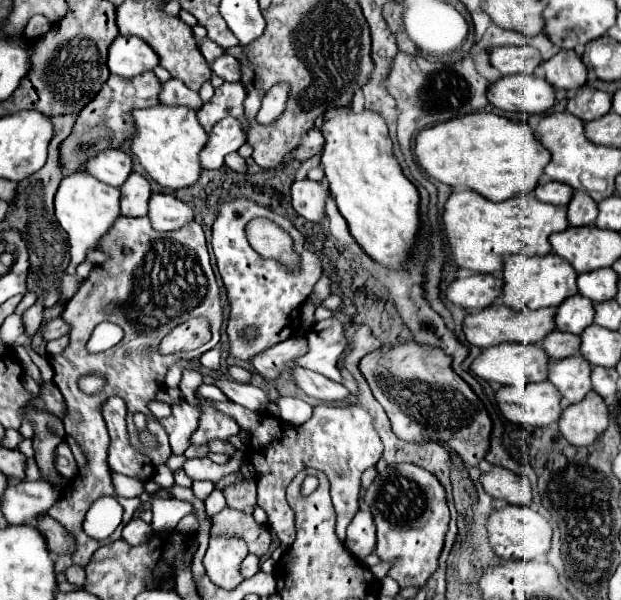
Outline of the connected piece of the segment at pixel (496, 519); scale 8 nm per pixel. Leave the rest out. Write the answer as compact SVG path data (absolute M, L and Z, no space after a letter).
M521 505L497 507L487 519L487 533L491 549L503 559L531 561L543 557L551 547L551 525L543 515L539 515L531 507L521 507Z

